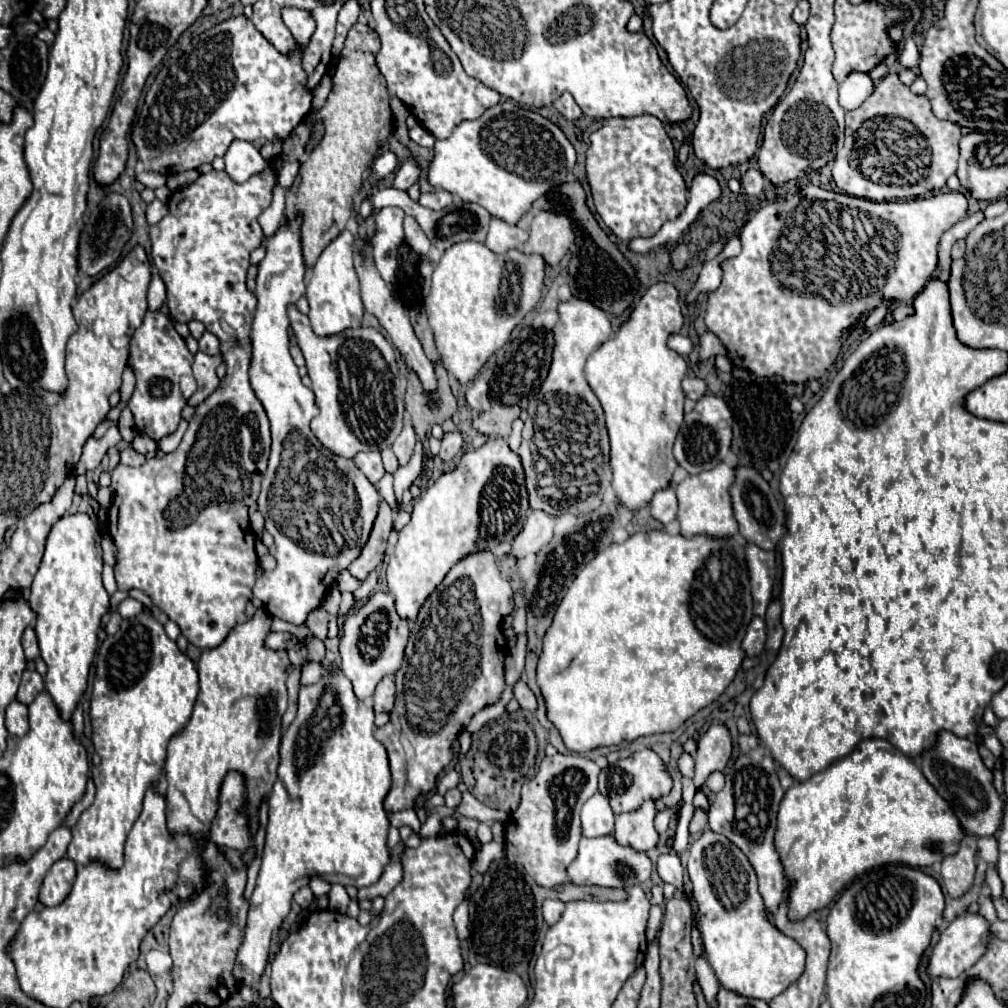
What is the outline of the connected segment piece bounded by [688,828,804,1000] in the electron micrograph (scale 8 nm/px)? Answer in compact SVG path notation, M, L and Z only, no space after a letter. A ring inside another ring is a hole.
M706 828L690 846L688 874L694 900L698 902L706 958L726 990L746 998L772 1000L800 978L804 972L804 950L764 916L756 874L736 844Z

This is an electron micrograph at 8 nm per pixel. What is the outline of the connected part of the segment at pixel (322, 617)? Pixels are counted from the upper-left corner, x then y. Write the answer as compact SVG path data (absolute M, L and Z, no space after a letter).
M316 608L310 616L308 616L308 622L306 626L310 628L310 632L314 636L326 636L328 634L328 612L324 608Z

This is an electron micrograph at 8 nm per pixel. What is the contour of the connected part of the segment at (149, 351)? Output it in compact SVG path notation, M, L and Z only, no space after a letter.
M146 312L142 326L134 332L130 342L130 360L136 374L136 388L128 402L138 432L148 434L152 440L160 440L172 434L180 424L180 412L186 406L180 380L192 374L194 356L188 352L182 336L174 330L170 320L162 312Z

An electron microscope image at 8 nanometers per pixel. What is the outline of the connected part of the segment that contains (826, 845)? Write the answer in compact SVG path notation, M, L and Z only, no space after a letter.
M862 740L852 754L832 762L824 772L794 784L780 802L774 846L784 866L784 888L788 894L788 920L804 920L808 914L826 908L856 876L882 864L906 864L912 868L932 866L956 854L964 832L952 816L952 808L936 796L920 768L894 748L888 740Z

